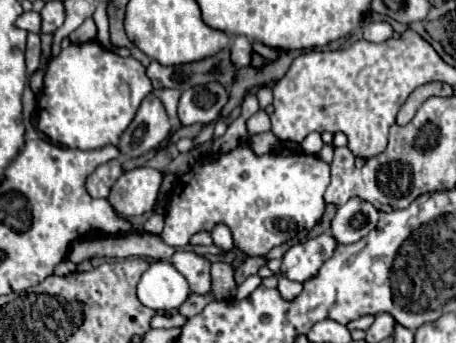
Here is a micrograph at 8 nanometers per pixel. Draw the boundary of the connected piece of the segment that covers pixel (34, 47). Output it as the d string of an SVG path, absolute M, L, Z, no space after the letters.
M28 33L25 51L27 73L31 74L39 69L41 62L41 39L39 34Z

